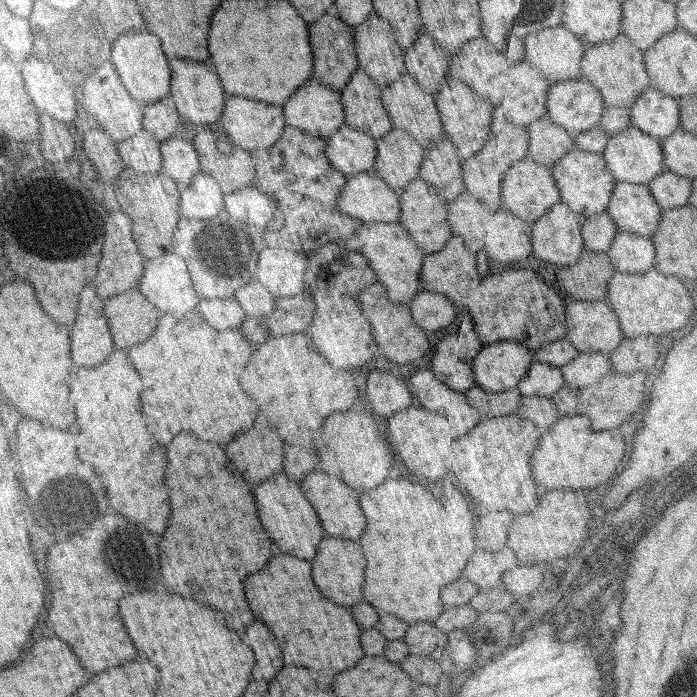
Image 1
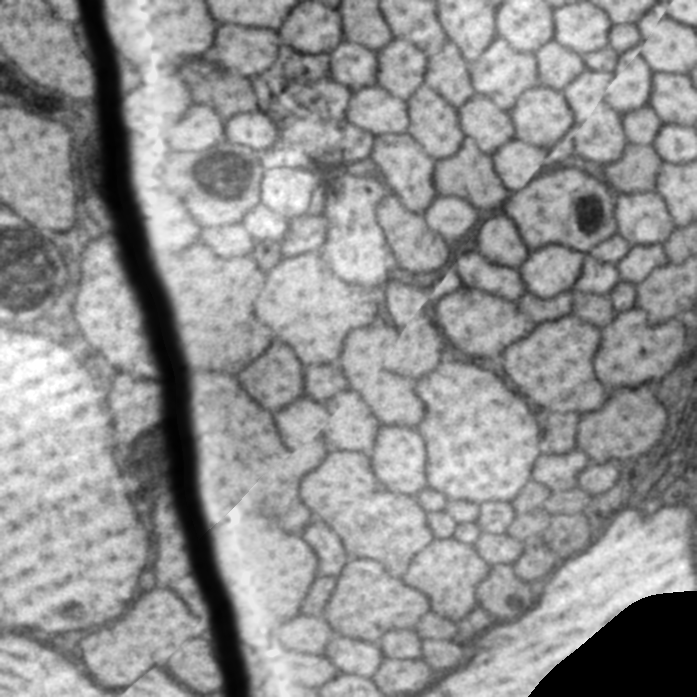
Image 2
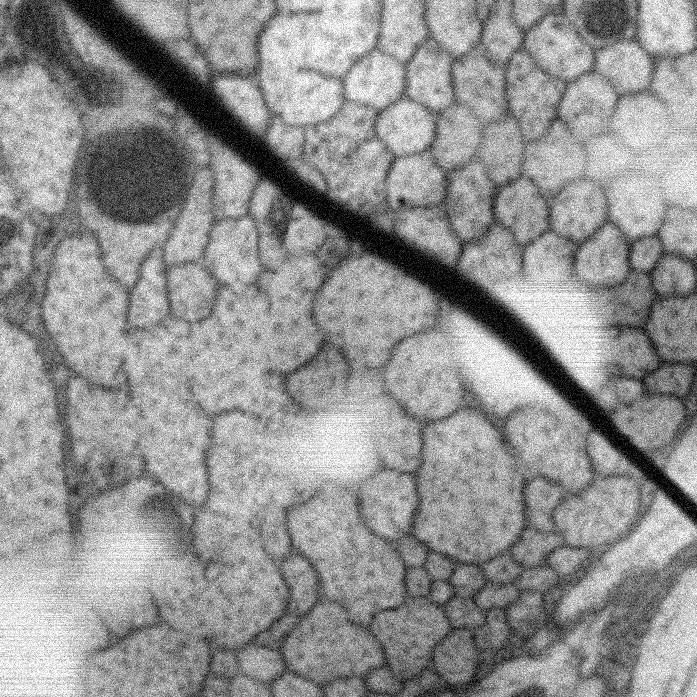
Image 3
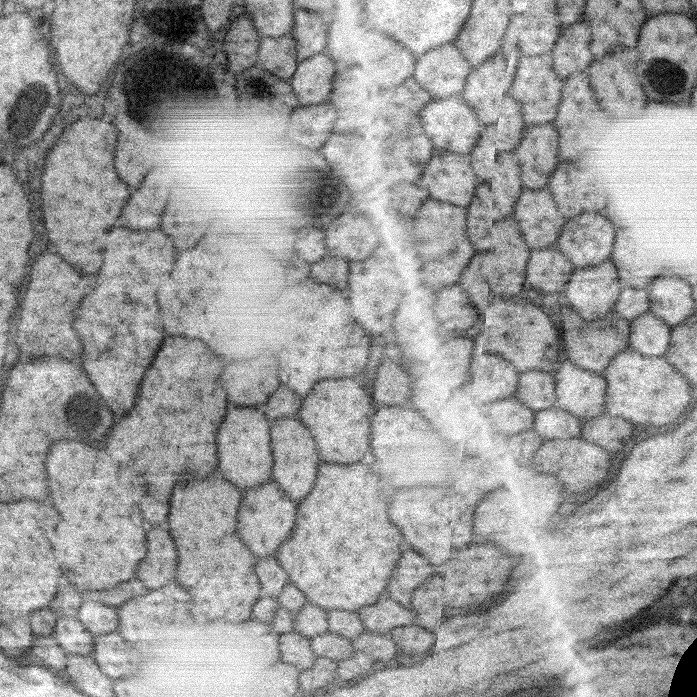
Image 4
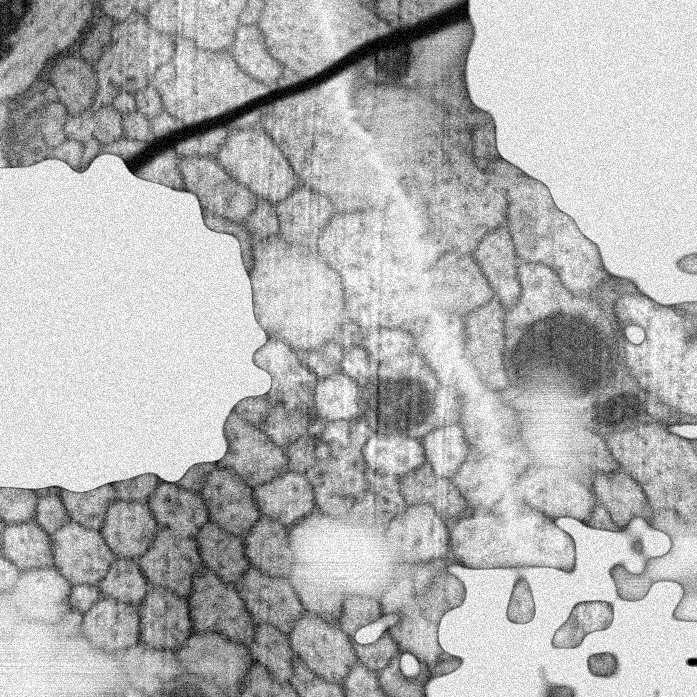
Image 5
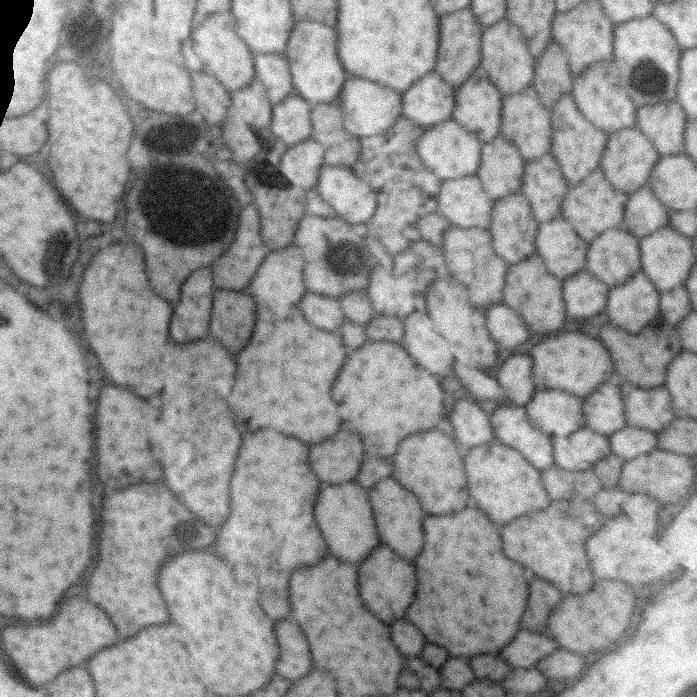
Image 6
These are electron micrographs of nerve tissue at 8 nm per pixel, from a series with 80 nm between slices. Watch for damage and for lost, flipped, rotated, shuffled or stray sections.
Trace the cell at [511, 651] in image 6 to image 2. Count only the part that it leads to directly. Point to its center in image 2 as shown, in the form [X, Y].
[557, 472]

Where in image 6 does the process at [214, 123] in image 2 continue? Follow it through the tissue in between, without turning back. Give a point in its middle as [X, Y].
[300, 163]

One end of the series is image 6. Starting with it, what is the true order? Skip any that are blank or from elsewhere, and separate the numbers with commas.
6, 4, 5, 3, 1, 2

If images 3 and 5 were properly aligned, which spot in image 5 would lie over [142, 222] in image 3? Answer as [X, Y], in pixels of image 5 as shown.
[531, 324]

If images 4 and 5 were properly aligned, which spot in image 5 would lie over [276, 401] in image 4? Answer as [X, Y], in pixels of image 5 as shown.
[275, 221]

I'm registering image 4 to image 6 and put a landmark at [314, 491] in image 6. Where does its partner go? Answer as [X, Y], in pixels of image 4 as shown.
[216, 404]

